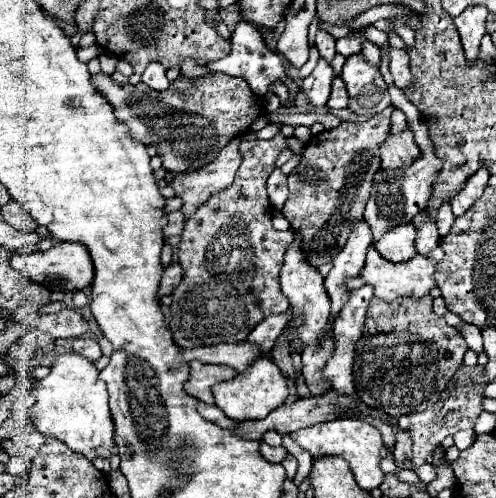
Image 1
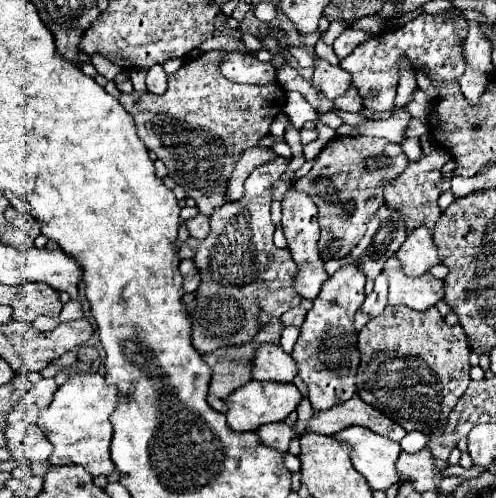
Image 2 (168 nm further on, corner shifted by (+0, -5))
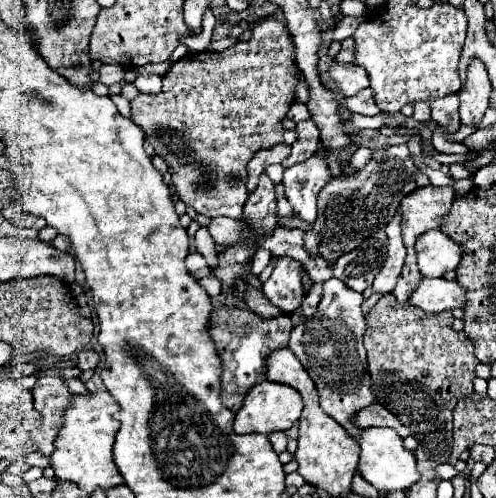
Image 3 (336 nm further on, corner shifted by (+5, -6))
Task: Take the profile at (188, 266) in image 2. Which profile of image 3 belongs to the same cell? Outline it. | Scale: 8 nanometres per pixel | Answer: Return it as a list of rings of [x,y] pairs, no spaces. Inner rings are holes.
[[[199,252],[189,254],[189,256],[185,258],[185,266],[187,266],[189,274],[191,274],[193,278],[197,278],[197,280],[201,280],[201,278],[209,276],[209,266],[207,266],[205,258],[203,258]]]

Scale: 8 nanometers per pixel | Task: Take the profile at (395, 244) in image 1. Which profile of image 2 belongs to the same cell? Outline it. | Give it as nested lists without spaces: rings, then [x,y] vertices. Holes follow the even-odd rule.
[[[424,227],[408,233],[404,245],[396,253],[396,259],[400,259],[400,263],[404,265],[404,273],[408,273],[410,277],[420,277],[434,265],[442,263],[442,257],[432,239],[432,231]]]

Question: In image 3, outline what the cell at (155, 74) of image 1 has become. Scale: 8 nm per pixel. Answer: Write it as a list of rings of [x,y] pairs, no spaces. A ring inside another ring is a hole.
[[[141,74],[141,76],[137,76],[135,86],[143,94],[159,94],[159,90],[161,90],[161,76],[157,76],[157,74]]]

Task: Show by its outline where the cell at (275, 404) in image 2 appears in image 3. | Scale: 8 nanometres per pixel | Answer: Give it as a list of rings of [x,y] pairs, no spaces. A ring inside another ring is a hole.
[[[265,380],[261,384],[255,384],[247,392],[243,406],[235,414],[233,430],[237,434],[249,434],[249,432],[269,434],[269,432],[275,432],[275,430],[287,430],[299,420],[301,408],[303,408],[303,402],[301,402],[301,394],[297,390],[293,390],[287,384],[275,384],[275,382]]]

